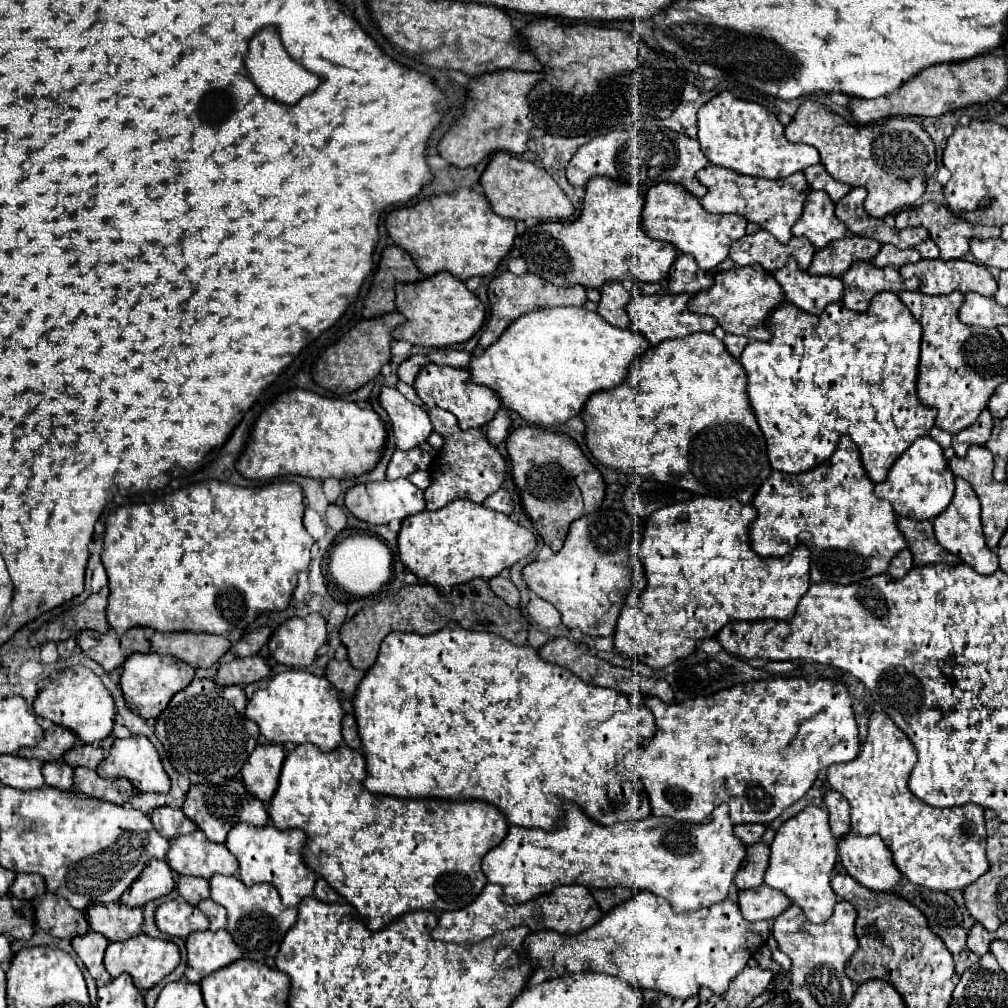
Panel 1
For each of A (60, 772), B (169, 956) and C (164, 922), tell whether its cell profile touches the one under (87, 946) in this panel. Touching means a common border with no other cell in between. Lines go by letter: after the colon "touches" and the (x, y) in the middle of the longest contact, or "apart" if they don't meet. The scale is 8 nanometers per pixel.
A: apart
B: touches (103, 962)
C: apart

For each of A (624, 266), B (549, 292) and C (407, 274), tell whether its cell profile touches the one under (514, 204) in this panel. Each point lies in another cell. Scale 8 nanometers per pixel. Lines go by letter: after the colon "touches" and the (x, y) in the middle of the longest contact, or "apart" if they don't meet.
A: touches (553, 220)
B: apart
C: apart

